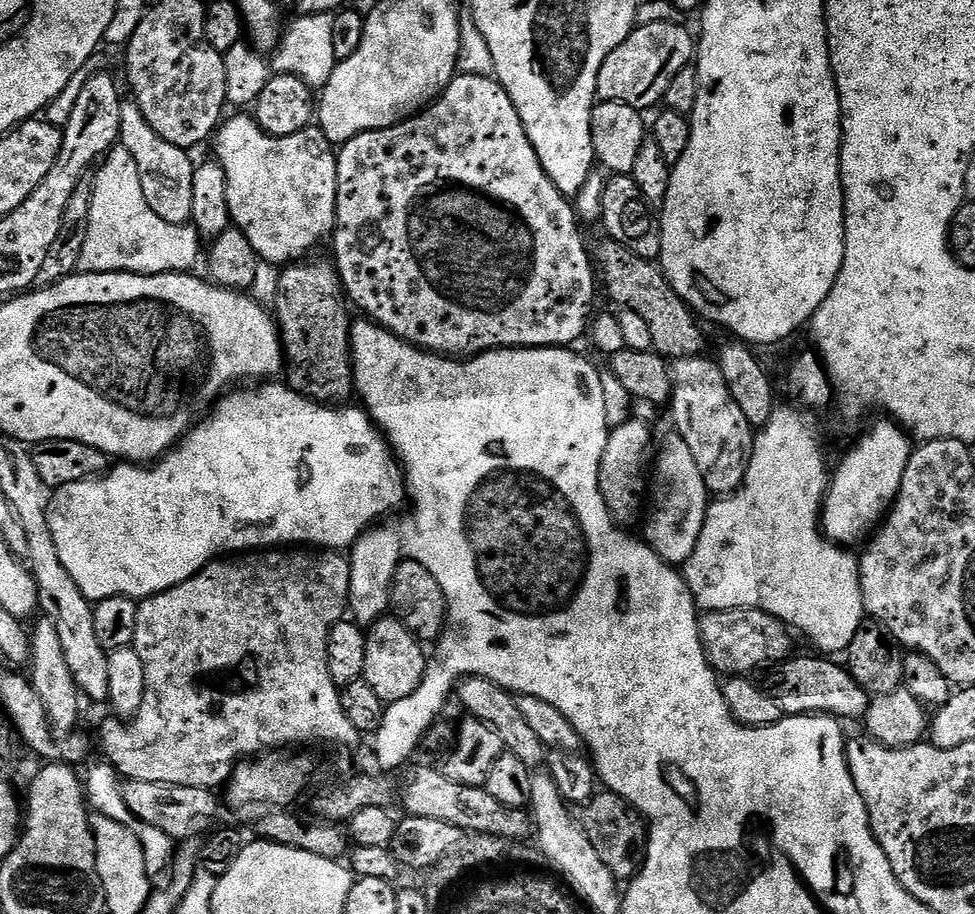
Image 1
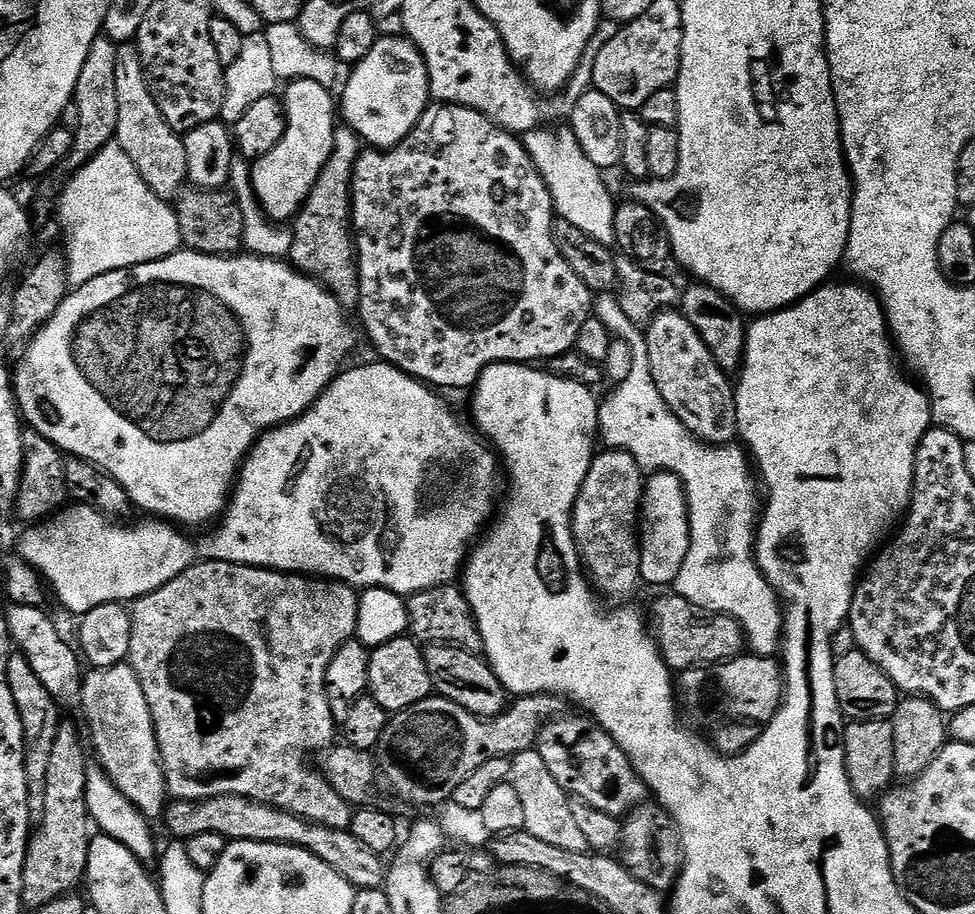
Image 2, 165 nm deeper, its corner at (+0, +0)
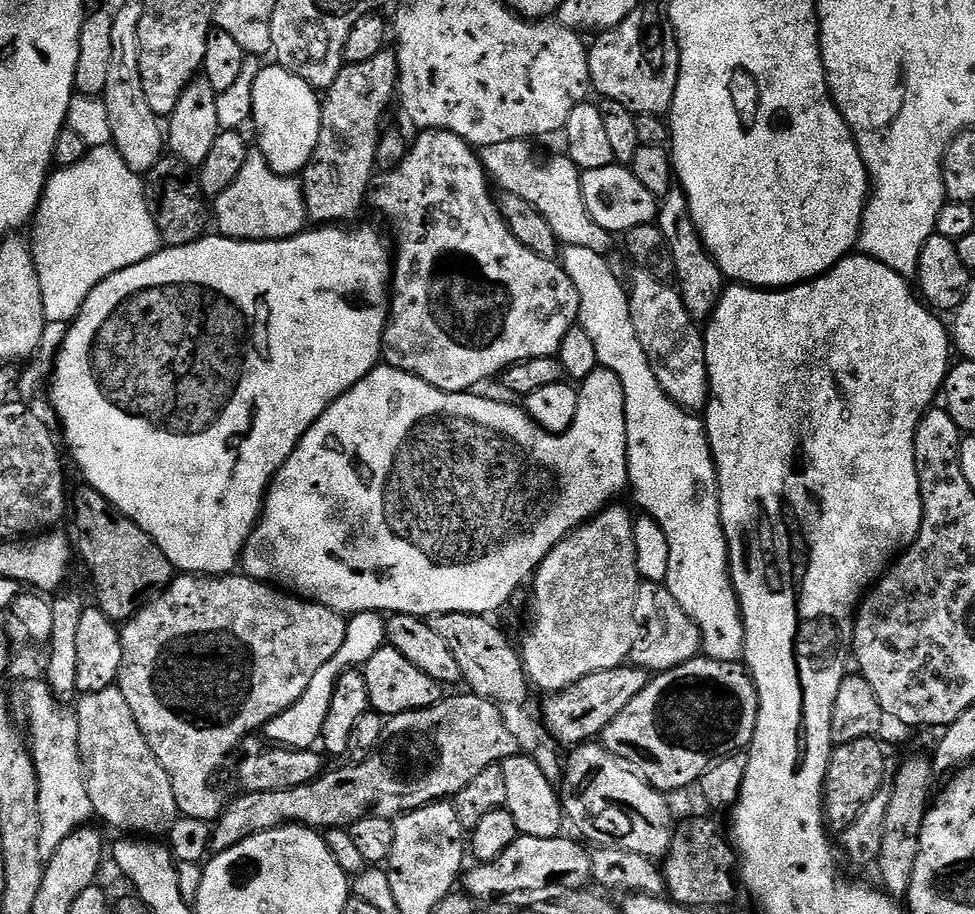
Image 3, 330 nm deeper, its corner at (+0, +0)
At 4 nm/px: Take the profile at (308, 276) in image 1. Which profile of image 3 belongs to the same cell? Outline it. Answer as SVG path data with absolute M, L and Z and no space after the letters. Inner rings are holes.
M385 48L369 61L345 64L323 93L318 146L314 146L314 154L302 173L304 205L313 225L347 225L369 203L372 182L378 172L376 155L385 127L384 115L394 104L399 78L395 51Z

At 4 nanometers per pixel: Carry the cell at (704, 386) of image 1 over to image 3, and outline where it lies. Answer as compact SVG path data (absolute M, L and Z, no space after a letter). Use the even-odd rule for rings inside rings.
M639 270L633 271L633 273L632 284L630 280L628 288L630 318L634 322L634 334L638 334L638 342L642 342L642 350L650 362L650 370L654 370L654 378L658 378L658 386L679 408L703 409L708 402L708 371L706 370L703 331L686 310L679 291L671 283Z

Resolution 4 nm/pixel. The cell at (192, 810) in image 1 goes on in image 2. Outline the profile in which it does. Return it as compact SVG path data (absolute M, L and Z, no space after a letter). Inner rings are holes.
M215 796L209 800L172 800L165 807L162 817L165 824L173 832L175 839L186 842L194 838L196 834L222 834L226 841L245 840L246 842L266 842L267 844L293 844L295 848L304 848L310 854L322 858L322 862L329 864L346 882L350 882L353 888L383 888L386 875L386 864L381 856L374 854L374 850L366 850L358 838L354 838L352 831L342 832L327 828L321 824L315 824L309 820L298 818L289 812L283 812L280 808L272 808L269 804L260 804L257 800L247 800L241 796Z

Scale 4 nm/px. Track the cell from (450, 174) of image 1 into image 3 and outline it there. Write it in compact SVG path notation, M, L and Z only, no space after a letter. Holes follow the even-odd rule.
M425 128L419 135L420 137L413 144L411 141L400 163L395 168L381 171L373 179L370 189L371 207L376 207L388 219L388 224L392 227L391 239L394 241L388 325L384 327L382 360L387 367L409 372L411 376L417 376L443 392L467 392L475 389L477 387L475 384L480 384L491 376L499 377L511 364L530 358L556 356L562 346L562 338L566 338L566 330L577 327L580 319L580 299L574 282L556 260L538 258L534 250L526 250L526 246L522 246L522 242L514 238L514 234L502 218L500 205L494 192L492 196L490 177L485 172L483 164L480 163L477 149L467 144L462 138L458 138L458 134L450 134L450 130Z

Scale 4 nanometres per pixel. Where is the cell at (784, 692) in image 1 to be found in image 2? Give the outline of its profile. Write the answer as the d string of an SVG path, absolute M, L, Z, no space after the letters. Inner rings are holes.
M741 654L720 664L683 669L674 684L683 719L693 729L715 730L722 724L741 722L767 726L775 718L784 699L785 669L778 661L771 656Z

